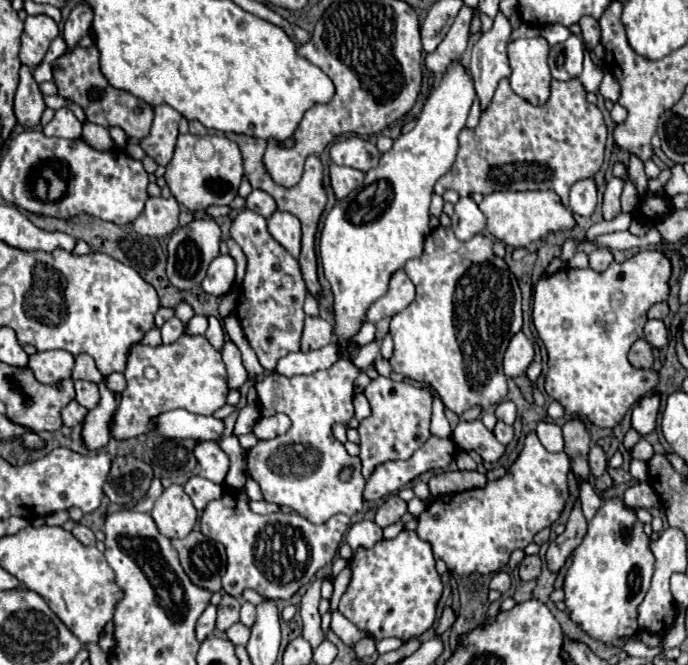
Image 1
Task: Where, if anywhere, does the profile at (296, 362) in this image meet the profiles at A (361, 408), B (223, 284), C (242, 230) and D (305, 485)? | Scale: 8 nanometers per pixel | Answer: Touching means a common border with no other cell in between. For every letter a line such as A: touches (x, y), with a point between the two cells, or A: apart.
A: apart
B: apart
C: touches (284, 356)
D: touches (307, 374)

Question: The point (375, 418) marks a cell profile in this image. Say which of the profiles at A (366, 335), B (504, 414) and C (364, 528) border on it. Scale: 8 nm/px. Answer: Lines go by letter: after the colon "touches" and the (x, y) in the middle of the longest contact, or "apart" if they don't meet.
A: apart
B: apart
C: apart

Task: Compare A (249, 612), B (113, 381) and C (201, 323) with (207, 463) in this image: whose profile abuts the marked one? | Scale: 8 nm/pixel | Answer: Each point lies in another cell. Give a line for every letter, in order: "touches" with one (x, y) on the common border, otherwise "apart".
A: apart
B: apart
C: apart

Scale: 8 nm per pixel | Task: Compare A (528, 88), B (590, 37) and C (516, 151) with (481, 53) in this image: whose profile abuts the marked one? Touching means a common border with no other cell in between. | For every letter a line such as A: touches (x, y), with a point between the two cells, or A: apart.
A: touches (509, 60)
B: apart
C: touches (493, 93)

